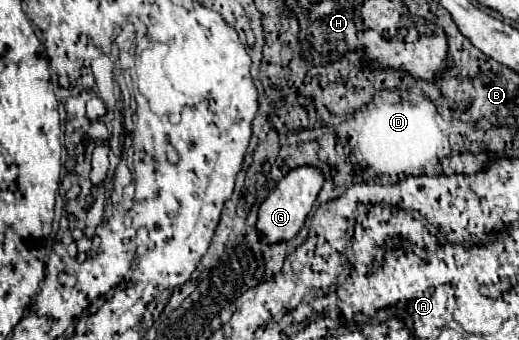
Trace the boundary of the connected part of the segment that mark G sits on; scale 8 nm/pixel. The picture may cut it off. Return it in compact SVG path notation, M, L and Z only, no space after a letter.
M300 166L290 170L278 184L276 188L268 194L268 198L262 202L260 212L258 212L258 222L256 228L264 236L268 244L290 240L298 234L298 230L304 226L304 220L308 212L312 210L320 188L324 186L324 174L318 166Z

